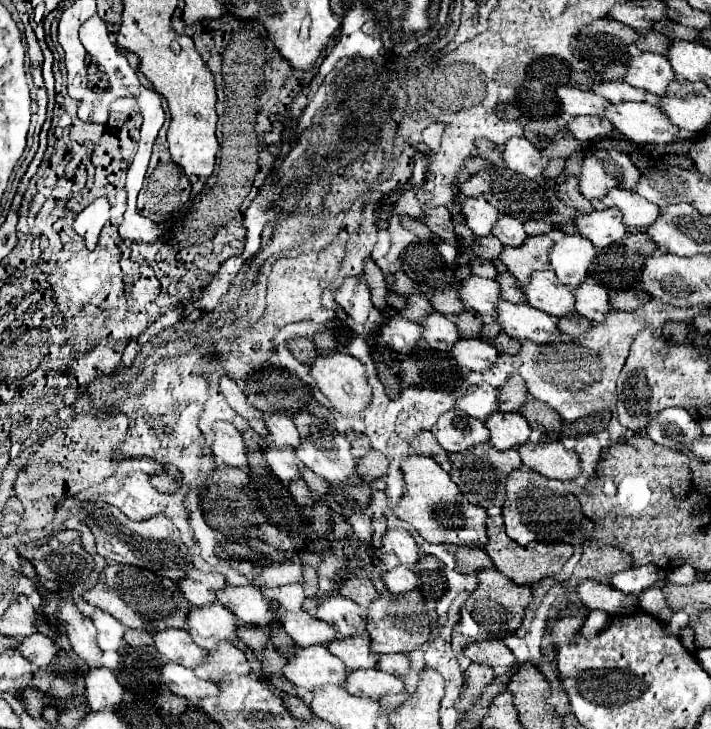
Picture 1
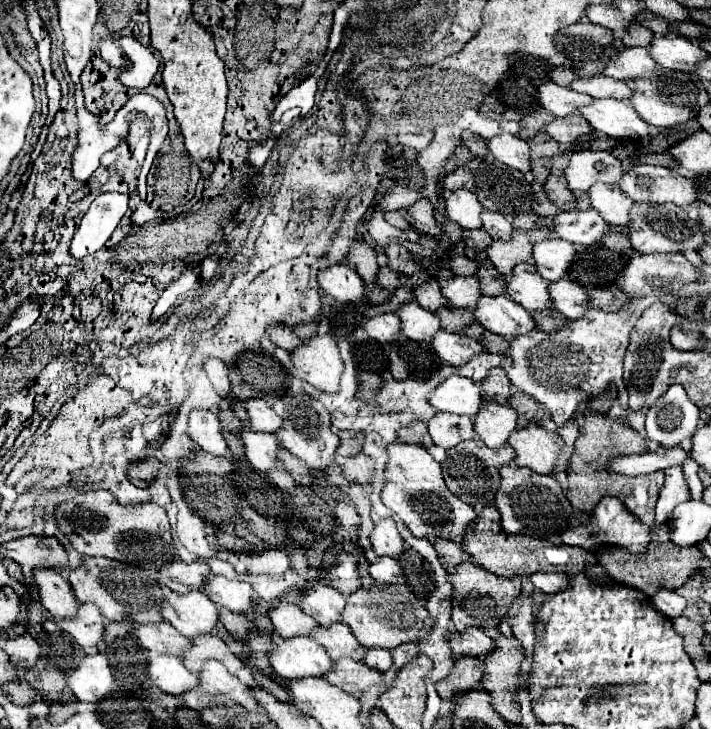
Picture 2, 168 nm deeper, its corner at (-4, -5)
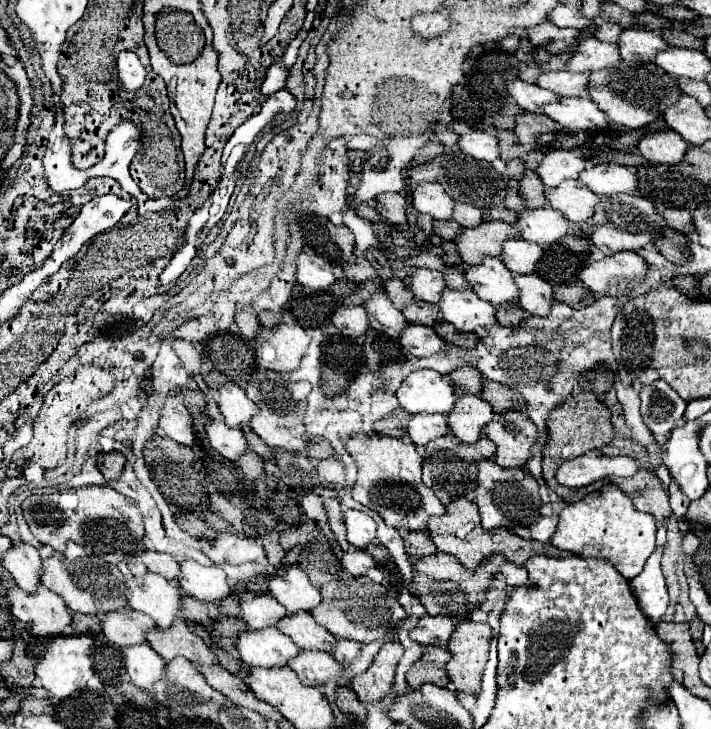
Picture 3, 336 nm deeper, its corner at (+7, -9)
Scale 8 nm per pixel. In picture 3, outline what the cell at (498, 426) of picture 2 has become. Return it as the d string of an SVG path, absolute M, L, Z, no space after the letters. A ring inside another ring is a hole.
M463 395L457 399L455 409L447 413L447 423L455 437L463 443L477 443L483 435L483 427L493 419L493 407L481 397Z

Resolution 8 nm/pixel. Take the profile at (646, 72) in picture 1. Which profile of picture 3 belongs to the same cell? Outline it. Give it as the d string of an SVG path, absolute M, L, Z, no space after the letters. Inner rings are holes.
M589 37L589 39L579 41L575 55L567 63L567 69L573 73L587 73L587 71L601 71L601 69L617 67L617 63L621 63L617 45L603 43L595 37Z

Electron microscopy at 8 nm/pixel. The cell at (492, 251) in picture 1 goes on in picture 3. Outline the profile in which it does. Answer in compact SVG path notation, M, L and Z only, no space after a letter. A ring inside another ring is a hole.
M451 219L451 221L433 221L433 227L435 227L435 233L443 239L449 239L453 241L455 235L461 231L461 227Z

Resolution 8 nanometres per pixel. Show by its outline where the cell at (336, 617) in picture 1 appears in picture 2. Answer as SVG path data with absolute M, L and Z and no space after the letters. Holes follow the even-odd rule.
M314 583L312 587L302 591L302 599L298 607L316 619L318 625L326 627L340 619L340 611L344 609L344 597L334 587L324 583Z

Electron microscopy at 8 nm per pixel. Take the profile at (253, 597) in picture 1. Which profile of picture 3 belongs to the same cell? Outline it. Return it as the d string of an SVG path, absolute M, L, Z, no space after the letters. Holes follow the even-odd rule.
M193 559L181 561L179 585L185 595L197 597L207 603L221 603L225 597L231 595L227 577L221 567L217 567L217 565L205 567Z

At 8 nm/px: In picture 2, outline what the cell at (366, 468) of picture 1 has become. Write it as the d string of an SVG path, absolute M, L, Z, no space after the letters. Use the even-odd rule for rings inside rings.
M358 453L356 457L342 461L342 475L348 483L368 483L372 473L374 473L374 463L364 453Z

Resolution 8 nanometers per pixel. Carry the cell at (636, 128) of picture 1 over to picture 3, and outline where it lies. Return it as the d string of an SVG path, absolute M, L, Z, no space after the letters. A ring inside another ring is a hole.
M559 97L545 105L543 113L571 131L605 131L611 125L609 117L597 107L597 103L587 97Z

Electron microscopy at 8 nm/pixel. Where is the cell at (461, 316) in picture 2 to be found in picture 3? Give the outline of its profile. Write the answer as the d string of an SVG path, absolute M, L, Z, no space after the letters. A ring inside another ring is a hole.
M411 303L409 307L403 309L403 315L409 323L417 323L417 325L425 325L425 327L433 327L435 321L441 319L439 307L431 305L431 303Z

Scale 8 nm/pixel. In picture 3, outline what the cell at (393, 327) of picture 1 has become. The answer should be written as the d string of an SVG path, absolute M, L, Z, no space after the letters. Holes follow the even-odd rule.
M339 307L333 313L333 325L345 337L363 337L369 329L369 313L365 307Z

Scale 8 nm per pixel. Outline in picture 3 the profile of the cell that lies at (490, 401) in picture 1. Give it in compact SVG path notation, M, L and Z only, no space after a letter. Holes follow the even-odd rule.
M417 369L397 391L399 403L407 413L443 413L455 407L457 395L453 381L431 369Z

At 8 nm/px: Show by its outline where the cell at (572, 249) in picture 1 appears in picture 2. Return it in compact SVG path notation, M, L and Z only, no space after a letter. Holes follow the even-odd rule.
M544 239L532 247L532 263L548 281L562 279L568 273L574 255L576 249L572 243L564 243L562 239Z

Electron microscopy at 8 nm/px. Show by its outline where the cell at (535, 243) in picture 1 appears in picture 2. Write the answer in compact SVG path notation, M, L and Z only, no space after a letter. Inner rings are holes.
M546 227L544 229L532 229L532 231L514 229L512 239L508 239L508 241L496 241L494 239L486 247L486 255L502 275L508 275L508 271L512 271L512 267L516 263L530 261L532 243L544 241L548 237L550 237L550 231Z

